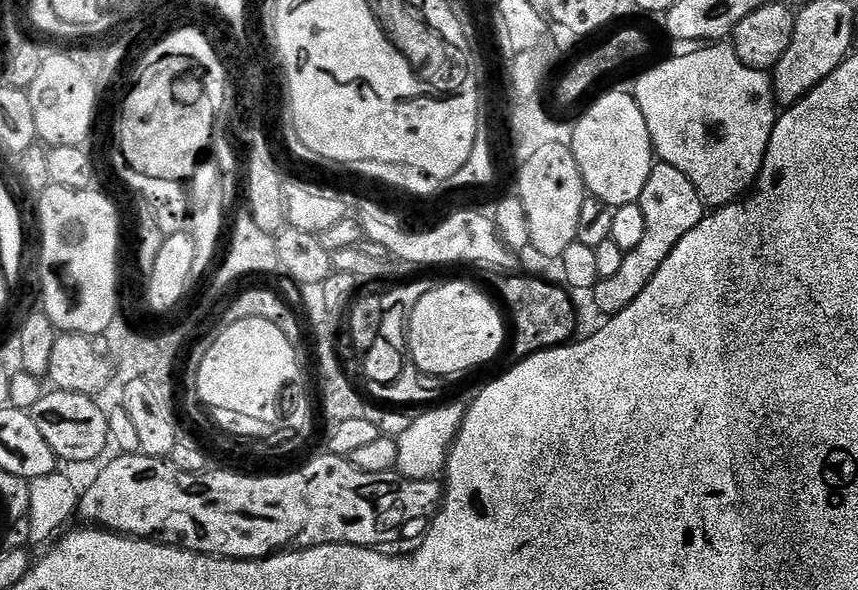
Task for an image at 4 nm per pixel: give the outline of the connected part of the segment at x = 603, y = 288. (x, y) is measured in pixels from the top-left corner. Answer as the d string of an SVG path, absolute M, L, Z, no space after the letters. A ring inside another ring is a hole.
M663 162L653 163L652 173L638 203L646 214L646 238L642 238L642 242L638 242L634 250L624 254L622 270L618 270L614 278L600 279L590 293L590 299L596 303L597 310L604 318L617 316L622 310L626 310L626 306L630 306L630 302L634 302L634 298L638 298L638 294L646 290L654 274L658 274L662 262L670 258L674 246L678 246L678 242L682 242L682 238L686 238L686 234L690 234L690 230L694 230L694 226L698 226L698 222L702 222L706 215L706 202L700 197L690 178L686 178L682 170Z

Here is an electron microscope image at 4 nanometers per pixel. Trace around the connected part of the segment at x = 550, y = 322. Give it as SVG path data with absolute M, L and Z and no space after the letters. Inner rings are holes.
M512 274L501 275L504 277L496 284L495 295L506 309L506 320L510 325L510 352L512 348L517 361L527 360L548 348L561 347L577 335L576 304L572 301L573 293L567 287L551 284L540 276L508 275Z

